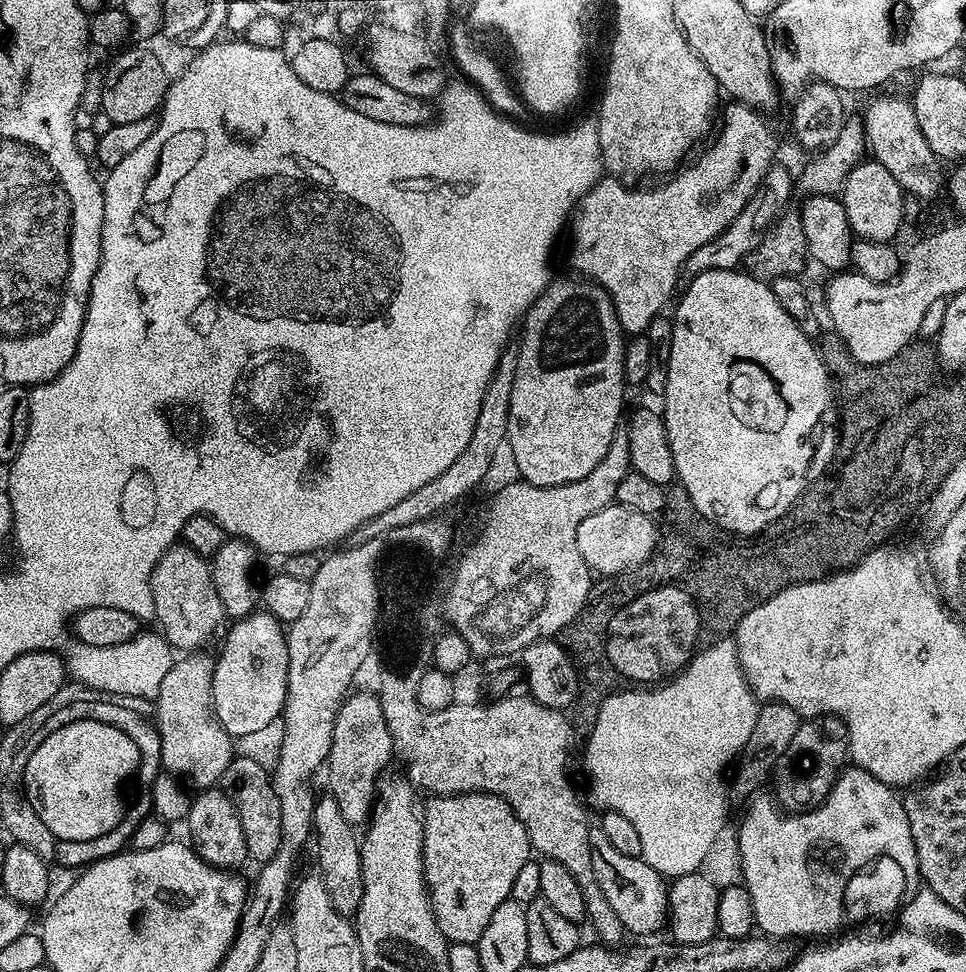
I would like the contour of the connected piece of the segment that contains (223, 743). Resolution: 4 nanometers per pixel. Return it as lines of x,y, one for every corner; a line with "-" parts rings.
192,650
171,664
154,701
154,723
161,736
163,767
181,781
192,783
196,790
219,785
234,755
234,738
218,722
212,705
216,661
206,653

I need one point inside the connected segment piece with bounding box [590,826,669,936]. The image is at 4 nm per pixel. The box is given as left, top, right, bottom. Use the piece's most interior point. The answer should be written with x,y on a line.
639,895

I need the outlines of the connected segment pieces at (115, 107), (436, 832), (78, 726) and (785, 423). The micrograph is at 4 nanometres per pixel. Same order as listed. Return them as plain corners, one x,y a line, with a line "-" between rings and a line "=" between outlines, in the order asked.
125,47
119,53
121,56
109,66
108,72
103,73
100,112
108,124
138,122
147,116
156,116
164,103
165,94
168,93
170,78
162,70
161,63
146,47
136,47
138,48
=
462,792
459,796
432,796
424,807
424,880
428,883
428,895
432,898
434,918
442,934
454,944
477,944
482,930
490,922
494,910
502,906
512,895
514,878
518,869
526,866
533,855
526,826
514,814
514,810
500,796
488,792
=
84,720
73,724
64,722
54,733
44,736
41,745
33,747
26,759
22,784
33,810
53,832
57,841
82,842
90,838
101,838
102,834
118,826
126,809
124,783
127,782
128,775
131,777
137,771
138,766
138,748
133,739
122,730
98,721
=
708,268
704,272
695,273
691,279
688,289
679,293
680,301
679,296
675,301
676,316
671,317
674,342
670,346
668,377
662,393
662,415
666,434
670,438
670,450
674,454
676,480
686,490
696,511
701,512
705,518
748,530
759,526
766,518
777,516
788,505
788,500
793,500
796,492
801,492
805,480
819,477
824,460
832,455
835,447
832,442
834,388
817,345
808,341
809,333
804,332
801,325
782,308
778,298
772,293
769,281
761,280
759,276
752,275
751,271
735,268

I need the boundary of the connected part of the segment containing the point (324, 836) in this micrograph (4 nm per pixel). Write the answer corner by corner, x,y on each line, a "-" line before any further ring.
330,794
316,800
316,809
312,811
312,836
316,840
316,864
320,867
317,869
324,878
330,902
343,916
351,917
362,902
364,889
360,840
357,829
342,818
342,810

